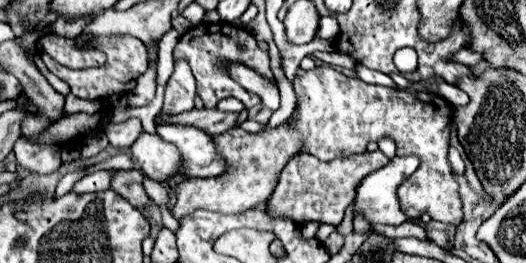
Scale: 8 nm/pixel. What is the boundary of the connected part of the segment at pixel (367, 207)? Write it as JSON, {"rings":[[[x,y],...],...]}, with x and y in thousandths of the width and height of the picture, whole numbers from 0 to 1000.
{"rings":[[[787,589],[779,597],[749,597],[734,635],[703,658],[688,696],[684,711],[677,719],[677,757],[673,757],[673,779],[677,779],[677,817],[681,810],[692,810],[700,848],[703,856],[719,856],[719,848],[734,848],[734,856],[764,856],[776,840],[776,825],[764,810],[760,795],[760,772],[757,772],[757,749],[753,749],[753,719],[757,703],[764,696],[764,681],[779,673],[798,627],[798,605],[791,605]]]}

